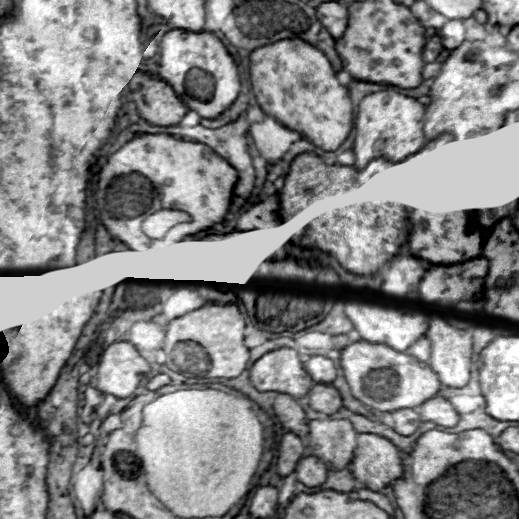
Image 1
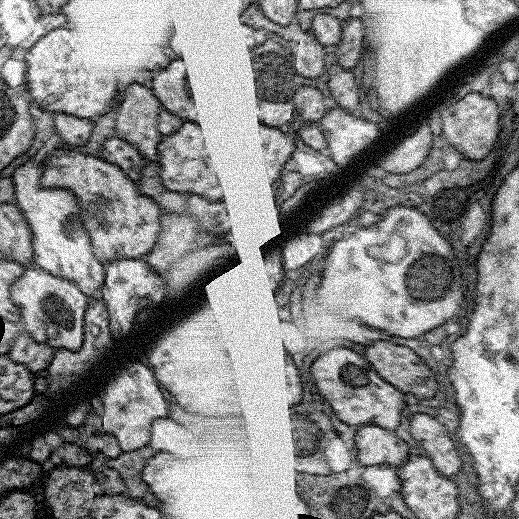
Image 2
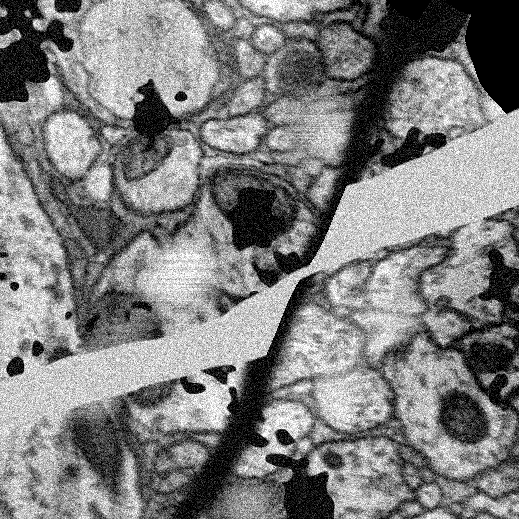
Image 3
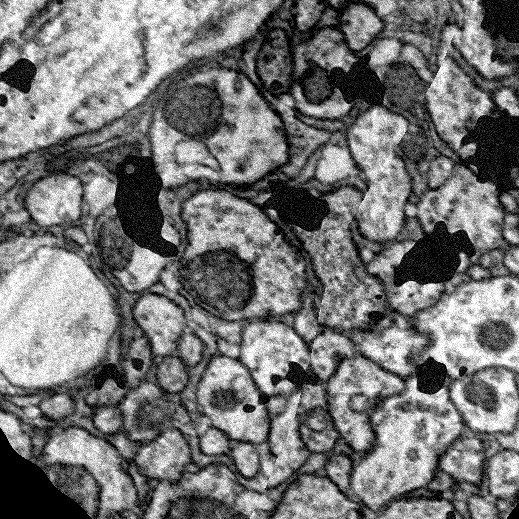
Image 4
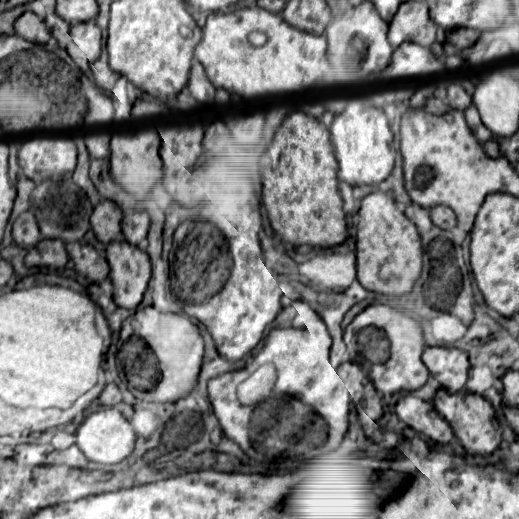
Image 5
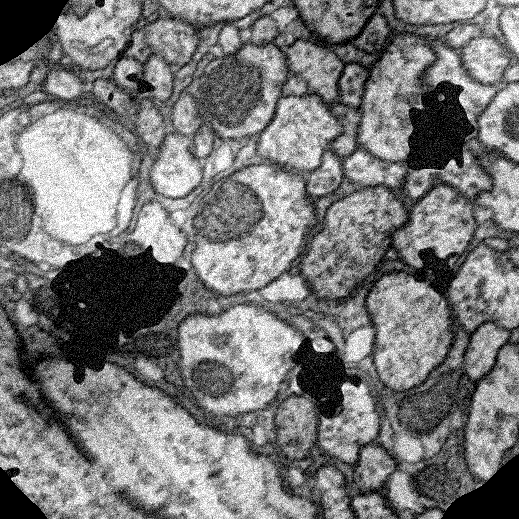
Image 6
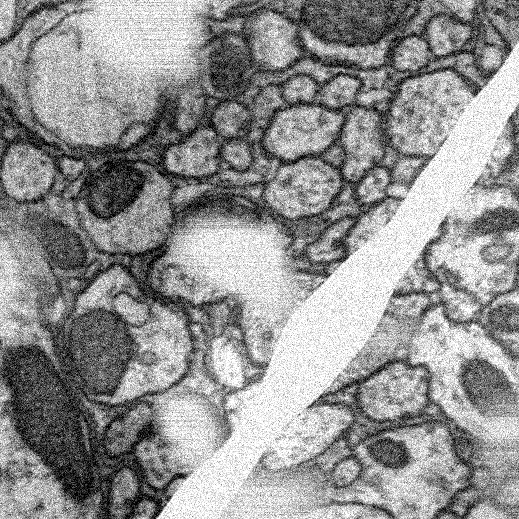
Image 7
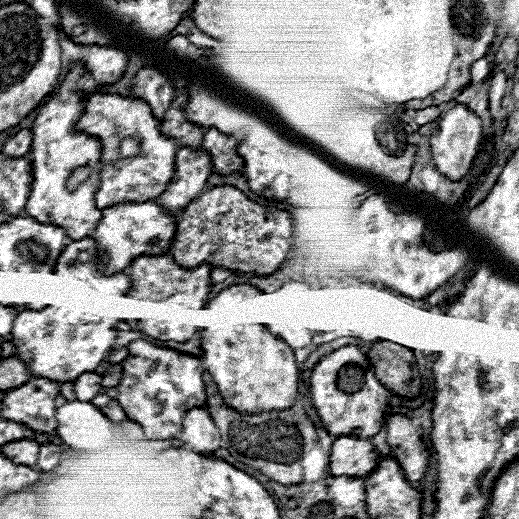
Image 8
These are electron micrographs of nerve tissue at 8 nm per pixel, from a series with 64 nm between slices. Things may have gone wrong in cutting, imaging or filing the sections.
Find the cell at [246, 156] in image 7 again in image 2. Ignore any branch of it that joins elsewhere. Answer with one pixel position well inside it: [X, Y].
[309, 135]

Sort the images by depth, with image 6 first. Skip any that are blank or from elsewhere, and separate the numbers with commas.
6, 2, 8, 1, 4, 3, 5, 7

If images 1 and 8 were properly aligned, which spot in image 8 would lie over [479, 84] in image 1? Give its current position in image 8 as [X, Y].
[66, 336]

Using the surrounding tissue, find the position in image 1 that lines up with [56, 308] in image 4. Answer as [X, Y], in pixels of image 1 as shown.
[196, 437]

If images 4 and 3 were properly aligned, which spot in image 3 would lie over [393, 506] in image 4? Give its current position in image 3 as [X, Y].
[516, 235]

